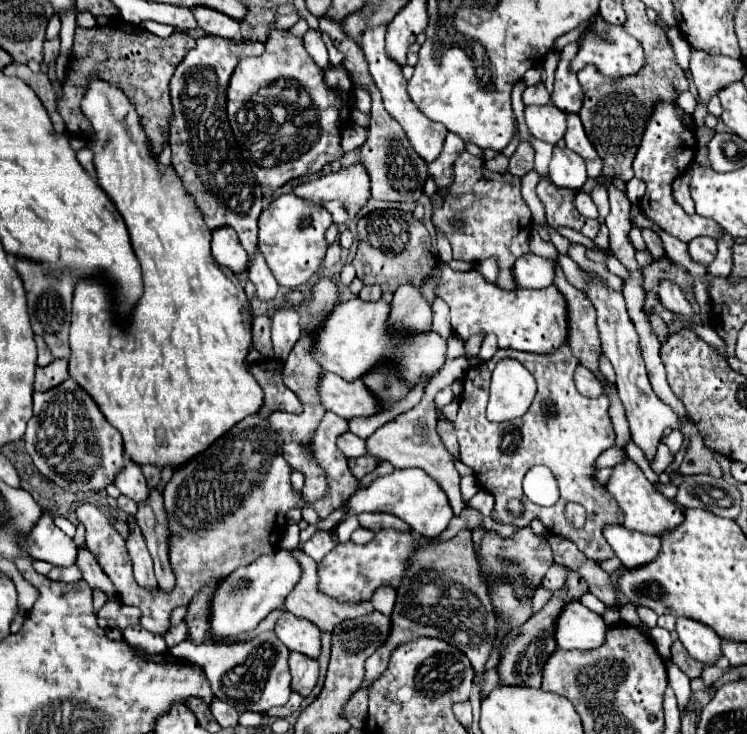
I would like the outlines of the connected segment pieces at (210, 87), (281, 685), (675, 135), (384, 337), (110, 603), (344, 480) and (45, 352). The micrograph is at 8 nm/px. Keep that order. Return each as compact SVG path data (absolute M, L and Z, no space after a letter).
M202 35L196 39L196 47L186 53L182 63L176 67L172 81L170 81L170 97L174 107L174 117L170 119L170 145L172 145L172 165L186 183L186 189L194 195L200 209L208 209L210 213L204 213L206 225L210 229L230 225L236 229L238 239L242 247L248 253L248 267L252 267L254 253L258 251L258 215L262 213L262 189L260 183L250 169L250 165L242 159L242 153L238 149L238 143L232 135L230 121L226 115L226 91L230 85L230 77L244 57L258 57L264 53L264 43L260 41L242 41L236 43L232 39L222 39L216 35Z
M266 631L256 635L246 643L232 643L226 647L214 647L212 643L204 643L202 647L192 647L192 643L180 643L170 649L170 653L178 659L198 663L206 679L210 681L212 693L216 699L232 705L236 711L256 711L266 713L276 705L286 705L290 697L290 669L288 669L288 649L274 635L274 631Z
M658 103L658 107L654 109L654 115L650 117L650 123L646 125L638 155L634 159L634 175L638 179L646 181L646 193L640 201L640 209L642 213L654 221L660 229L666 229L666 233L670 233L672 237L688 243L694 237L706 235L712 239L722 239L722 227L706 217L700 215L688 215L682 205L678 205L672 199L672 181L682 175L688 165L694 161L694 149L696 149L696 141L694 141L694 133L682 125L682 121L676 117L676 111L672 105L668 103Z
M350 299L338 303L322 321L320 327L312 333L310 353L312 359L324 369L332 371L336 375L342 375L344 379L358 379L362 373L366 373L370 367L374 367L382 359L390 359L398 365L402 377L412 387L418 385L418 379L422 373L436 373L444 365L446 355L446 339L442 339L438 333L422 333L422 335L410 335L404 339L398 339L386 325L390 313L390 305L380 301L366 303L362 299Z
M108 599L102 605L102 609L98 611L100 619L112 621L114 625L118 625L118 629L126 629L128 625L136 625L138 615L140 615L140 611L136 607L128 607L124 603L120 603L118 599Z
M326 413L314 437L314 455L326 469L330 483L326 499L320 499L311 505L322 519L334 513L338 507L342 507L344 501L358 489L358 479L350 473L348 459L336 447L336 437L344 431L348 431L346 419L334 413Z
M36 335L36 347L38 347L38 365L40 365L40 367L44 367L44 365L48 365L48 363L54 361L54 357L52 357L50 349L46 347L44 339L38 337L38 335Z

